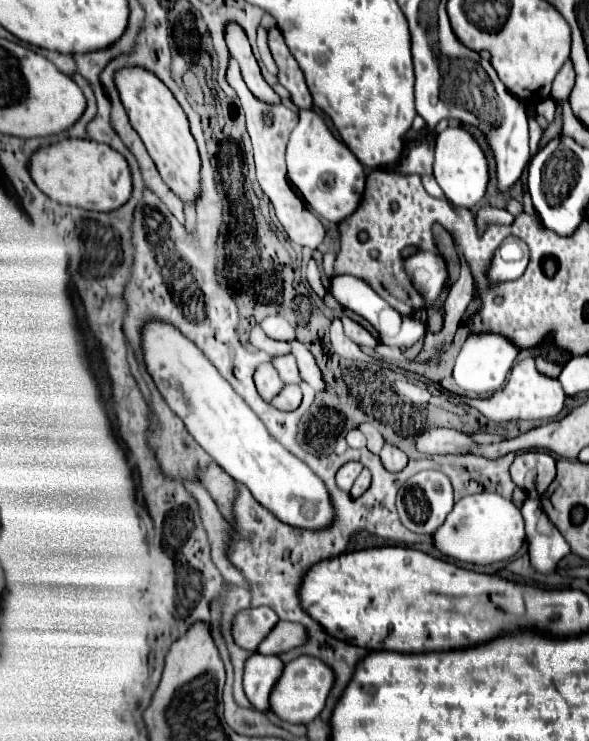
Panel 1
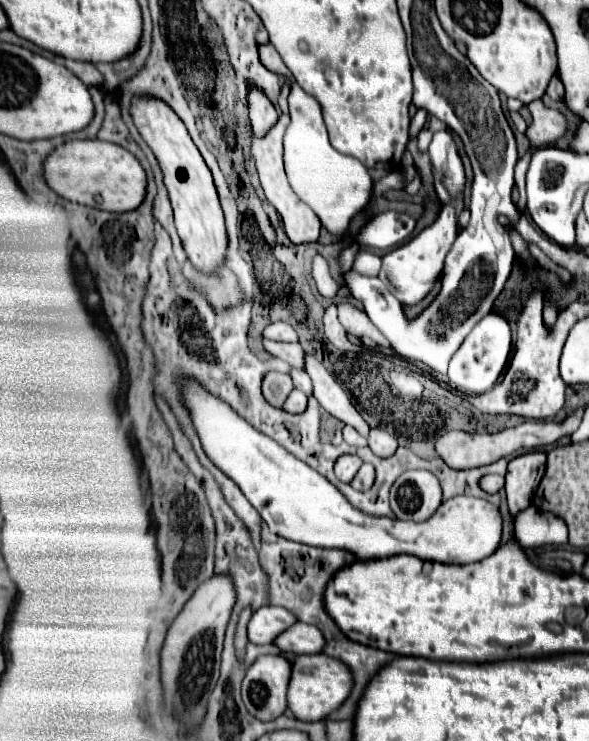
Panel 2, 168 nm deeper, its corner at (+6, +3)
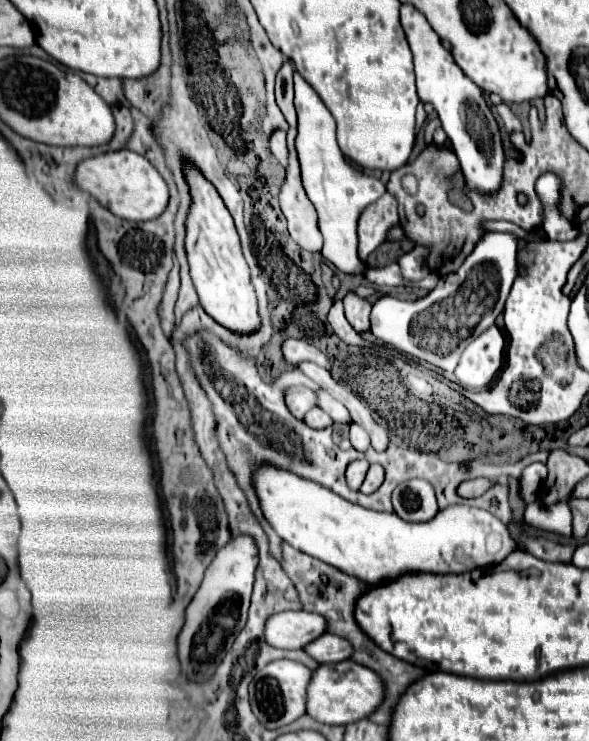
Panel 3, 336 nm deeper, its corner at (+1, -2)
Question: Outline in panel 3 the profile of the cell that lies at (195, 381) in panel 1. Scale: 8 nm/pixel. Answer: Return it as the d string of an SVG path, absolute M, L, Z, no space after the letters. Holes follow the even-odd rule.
M258 466L254 472L254 486L266 520L272 524L272 528L278 532L278 536L284 542L298 548L300 552L320 558L330 566L336 566L344 574L350 574L366 582L368 586L380 586L386 580L396 580L404 574L416 574L416 572L462 574L474 568L500 564L508 554L518 550L518 544L510 536L508 526L504 522L500 522L494 514L486 510L464 506L464 504L448 506L440 510L432 520L422 524L412 524L412 522L404 522L394 512L376 512L352 504L312 480L304 480L288 470L280 470L274 466Z

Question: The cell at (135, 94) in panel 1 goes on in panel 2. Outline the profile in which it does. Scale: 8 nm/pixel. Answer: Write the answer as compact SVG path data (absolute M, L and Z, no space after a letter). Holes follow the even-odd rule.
M135 95L131 99L131 117L141 133L143 141L149 145L163 173L163 183L167 187L171 207L175 213L177 233L183 241L187 259L199 271L213 271L223 265L227 251L227 233L223 223L223 211L217 199L217 191L211 179L211 171L205 165L199 149L191 141L185 123L179 115L159 97Z

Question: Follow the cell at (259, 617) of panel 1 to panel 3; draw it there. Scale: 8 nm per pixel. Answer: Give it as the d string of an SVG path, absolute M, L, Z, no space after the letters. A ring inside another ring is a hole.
M280 612L266 622L266 640L284 650L302 650L328 630L326 618L314 612Z

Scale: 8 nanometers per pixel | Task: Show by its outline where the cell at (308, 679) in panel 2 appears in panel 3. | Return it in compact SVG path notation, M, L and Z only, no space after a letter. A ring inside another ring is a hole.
M344 660L338 664L322 664L314 670L314 678L308 686L306 710L312 718L324 724L350 724L368 718L378 710L384 700L384 682L374 670L356 664L354 660Z

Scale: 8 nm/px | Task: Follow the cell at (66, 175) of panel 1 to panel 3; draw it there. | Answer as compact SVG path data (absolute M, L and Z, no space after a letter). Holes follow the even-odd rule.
M118 150L88 158L76 168L76 184L90 192L104 208L124 220L144 222L158 218L168 206L168 186L158 170L140 154L132 150Z

